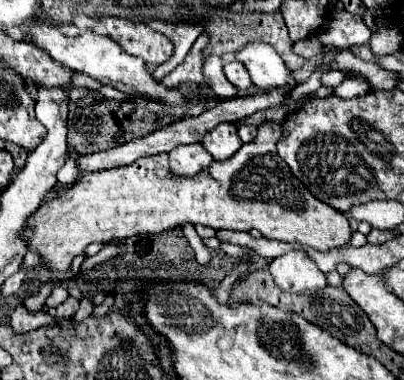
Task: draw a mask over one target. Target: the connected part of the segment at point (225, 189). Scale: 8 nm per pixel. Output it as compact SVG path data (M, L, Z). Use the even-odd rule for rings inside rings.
M263 121L259 125L259 135L255 141L247 143L223 163L213 163L193 179L173 179L169 175L167 153L147 155L133 161L127 167L105 169L105 171L81 171L75 185L57 199L45 201L27 221L23 239L27 247L39 253L39 259L45 263L51 273L67 273L71 261L85 251L89 243L107 243L117 239L127 239L139 233L163 233L183 223L201 223L213 229L231 229L231 231L249 231L259 229L263 237L285 241L291 245L309 245L317 251L329 251L345 247L351 241L353 229L349 217L331 205L315 199L305 187L297 185L297 177L291 173L285 161L275 151L275 143L281 137L281 123Z

